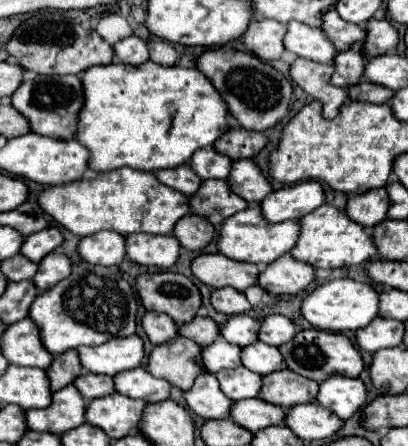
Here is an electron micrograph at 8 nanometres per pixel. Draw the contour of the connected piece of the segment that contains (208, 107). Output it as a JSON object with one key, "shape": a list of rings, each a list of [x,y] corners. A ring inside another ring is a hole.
{"shape":[[[147,60],[143,66],[93,66],[81,78],[85,98],[77,140],[91,152],[89,168],[95,172],[121,166],[145,172],[175,168],[187,164],[195,150],[213,146],[229,128],[227,104],[195,68],[165,68]],[[175,118],[179,118],[179,132],[169,132]]]}

